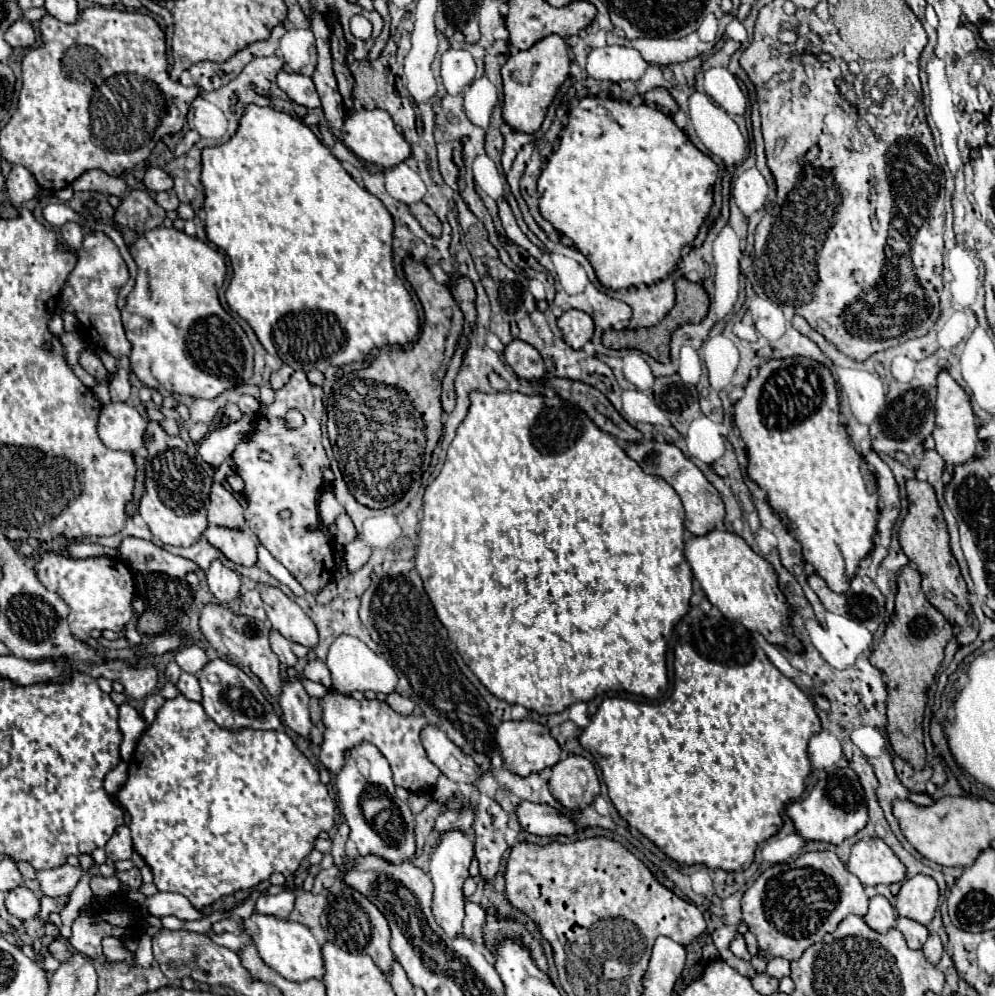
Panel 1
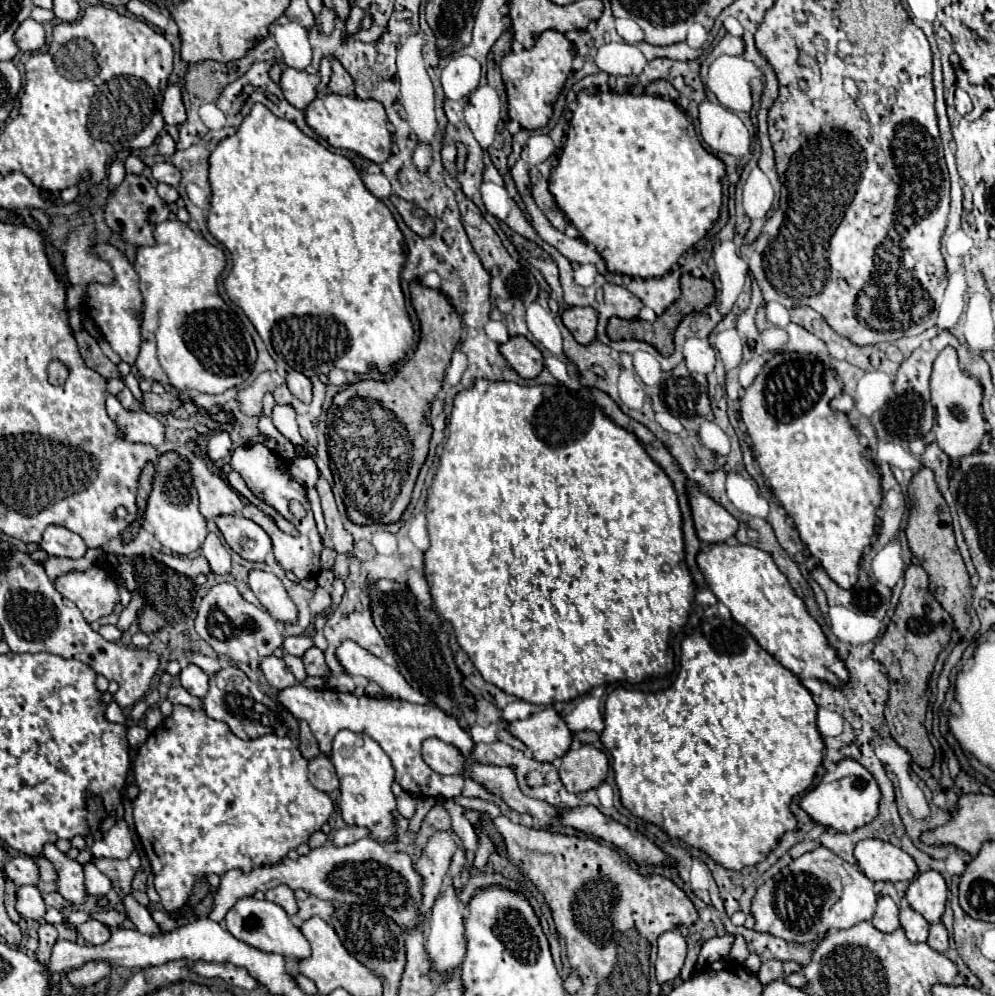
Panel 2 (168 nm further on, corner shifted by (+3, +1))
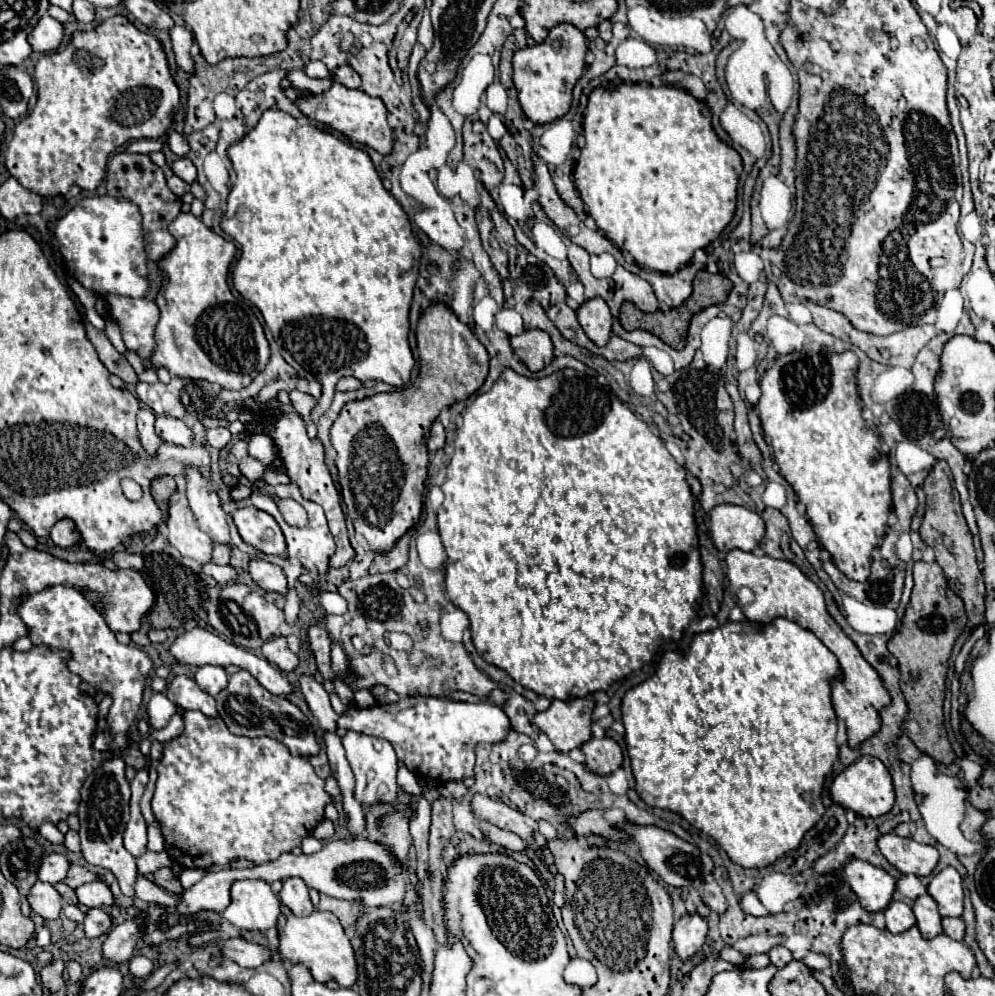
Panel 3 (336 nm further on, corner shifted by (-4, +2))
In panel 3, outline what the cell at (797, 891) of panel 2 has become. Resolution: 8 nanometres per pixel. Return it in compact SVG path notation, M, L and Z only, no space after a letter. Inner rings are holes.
M851 859L831 875L833 879L821 891L821 899L825 899L825 893L833 893L841 883L847 883L849 889L857 895L859 905L869 913L883 911L891 903L895 879L871 863Z

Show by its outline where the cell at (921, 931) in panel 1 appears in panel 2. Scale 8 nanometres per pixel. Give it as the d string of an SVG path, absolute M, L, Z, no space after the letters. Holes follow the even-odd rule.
M902 900L902 904L900 904L900 924L902 924L902 928L904 928L910 942L918 944L918 942L928 940L930 924L906 900Z

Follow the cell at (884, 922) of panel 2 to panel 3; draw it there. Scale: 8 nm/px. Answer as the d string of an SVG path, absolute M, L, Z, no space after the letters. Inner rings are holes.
M891 901L883 913L885 913L887 929L891 933L903 933L903 931L907 931L909 927L915 925L913 909L903 901Z

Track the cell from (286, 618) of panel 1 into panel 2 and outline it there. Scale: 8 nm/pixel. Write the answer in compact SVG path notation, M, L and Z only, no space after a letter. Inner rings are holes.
M252 570L248 574L248 586L276 620L280 622L296 620L296 606L286 594L286 588L276 574L264 570Z

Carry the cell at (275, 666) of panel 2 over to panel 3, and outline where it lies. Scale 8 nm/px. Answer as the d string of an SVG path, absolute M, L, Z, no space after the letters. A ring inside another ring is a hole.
M285 637L269 639L267 643L263 643L261 653L263 653L263 657L265 657L271 665L275 665L277 669L281 669L283 673L291 673L291 671L297 667L297 663L299 663L299 657L289 651Z

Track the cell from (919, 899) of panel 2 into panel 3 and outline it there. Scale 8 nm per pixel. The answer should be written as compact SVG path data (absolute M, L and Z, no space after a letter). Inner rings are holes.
M945 867L933 877L927 885L927 893L935 899L941 917L961 917L963 885L961 875L953 867Z

